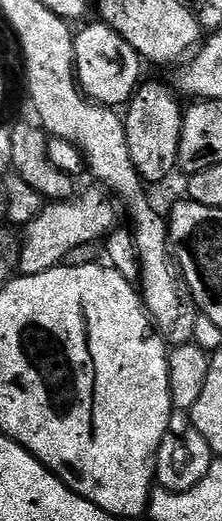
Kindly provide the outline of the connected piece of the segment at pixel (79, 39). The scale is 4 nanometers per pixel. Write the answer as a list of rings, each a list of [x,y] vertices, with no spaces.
[[[101,23],[85,25],[74,34],[74,76],[78,87],[89,100],[100,105],[125,106],[143,80],[144,62],[112,26]]]

